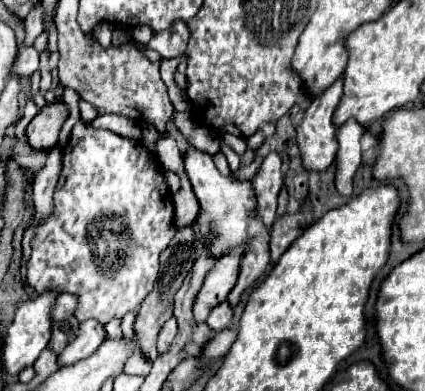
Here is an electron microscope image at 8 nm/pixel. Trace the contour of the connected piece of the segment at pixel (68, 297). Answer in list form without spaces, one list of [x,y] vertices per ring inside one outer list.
[[[60,294],[60,298],[56,298],[56,304],[54,304],[54,310],[50,316],[54,322],[66,320],[74,314],[76,306],[78,306],[78,298],[74,294]]]

